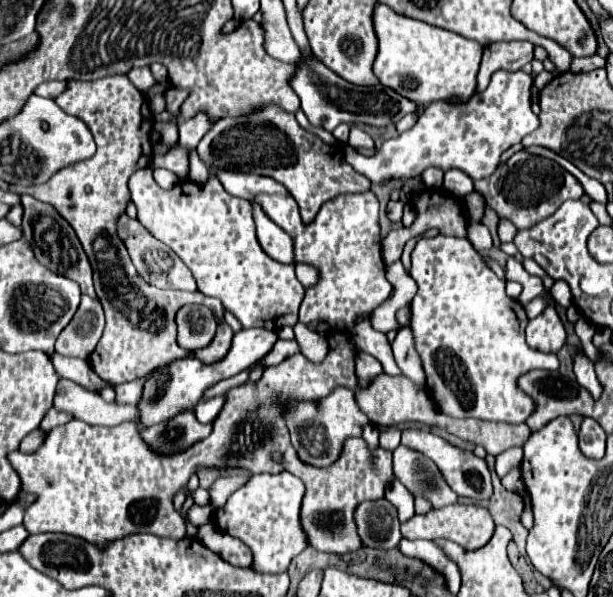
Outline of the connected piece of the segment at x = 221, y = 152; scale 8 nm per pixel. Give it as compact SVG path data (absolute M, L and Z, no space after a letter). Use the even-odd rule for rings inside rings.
M264 104L250 116L216 120L198 144L200 160L206 166L220 166L238 172L270 176L284 184L300 206L302 220L310 224L324 202L348 194L370 190L370 180L358 174L346 160L344 148L326 144L316 134L304 130L294 114L284 112L278 104Z

